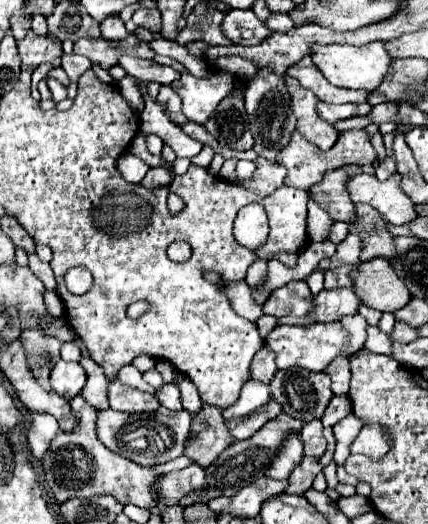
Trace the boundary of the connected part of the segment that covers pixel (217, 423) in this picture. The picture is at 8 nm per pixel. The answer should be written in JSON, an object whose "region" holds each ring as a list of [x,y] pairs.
{"region":[[[203,404],[201,412],[191,416],[193,432],[189,434],[183,454],[195,464],[201,464],[201,468],[207,468],[233,442],[233,436],[229,434],[225,420],[215,406]]]}

